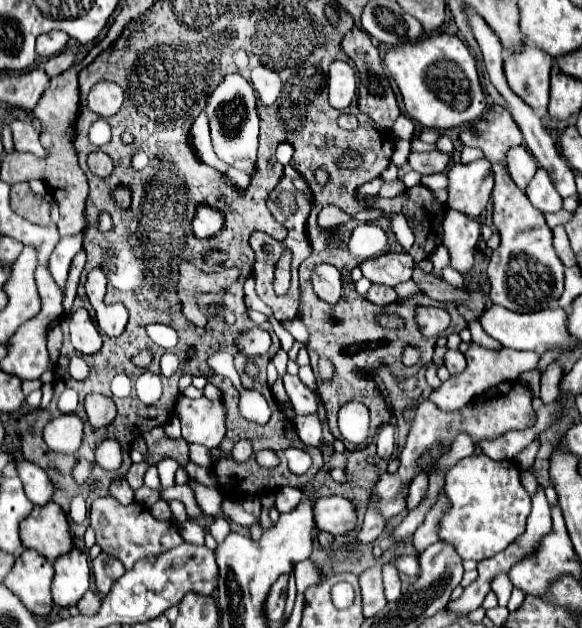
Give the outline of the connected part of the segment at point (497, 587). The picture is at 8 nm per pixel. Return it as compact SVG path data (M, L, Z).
M499 575L499 577L491 579L491 591L499 597L499 605L505 607L507 601L509 601L509 595L513 591L513 585L511 585L511 581L509 581L507 575Z

